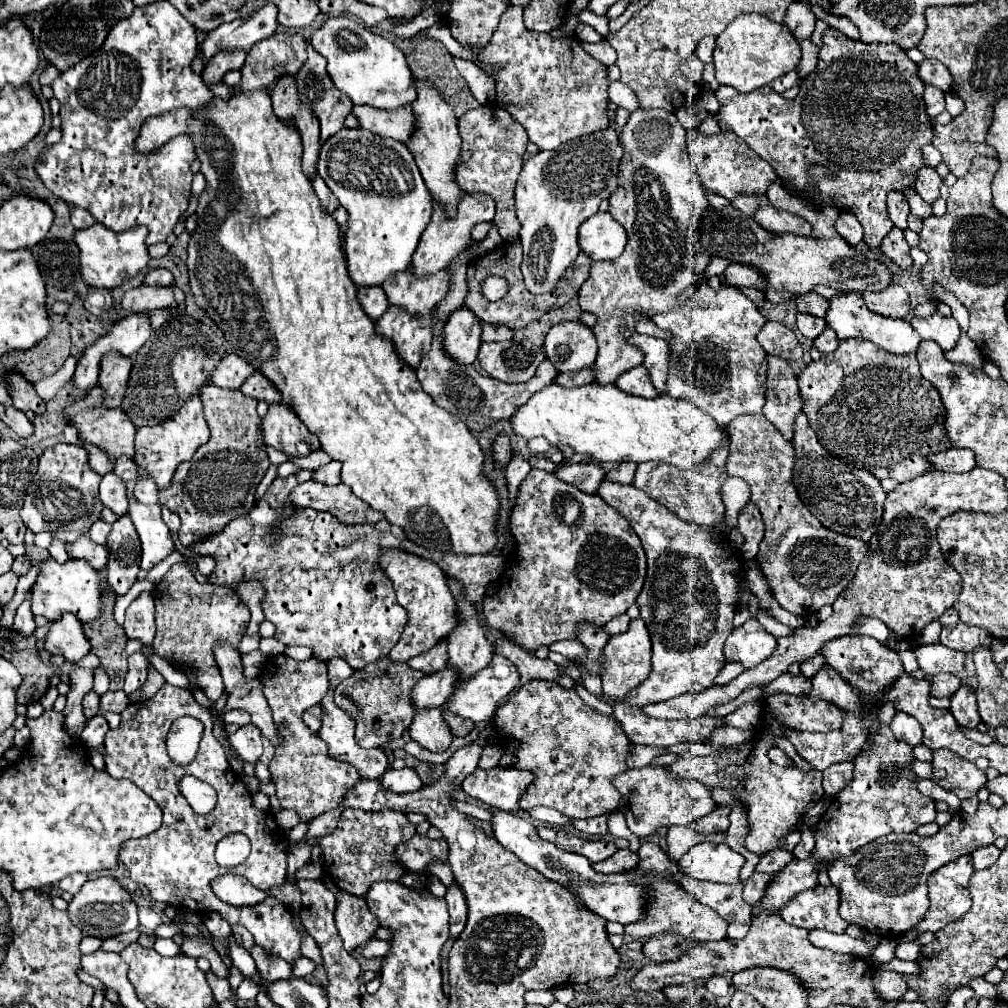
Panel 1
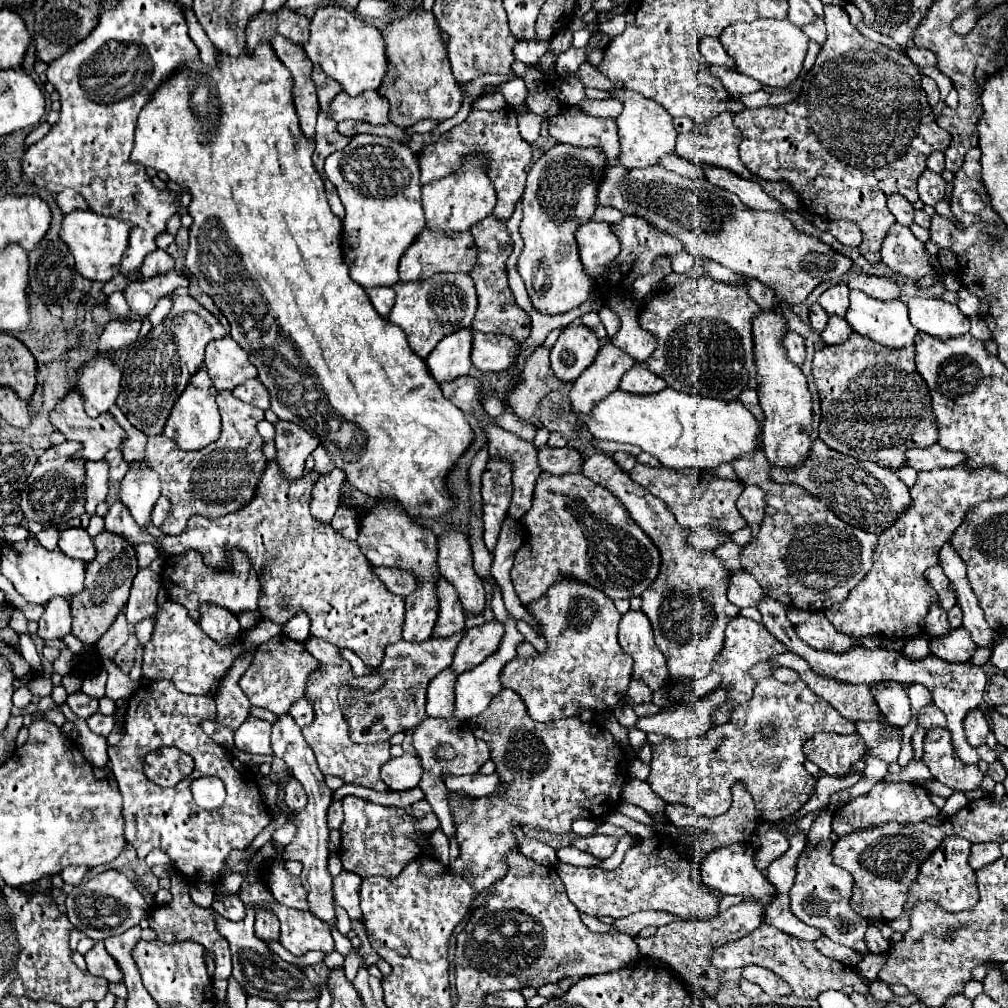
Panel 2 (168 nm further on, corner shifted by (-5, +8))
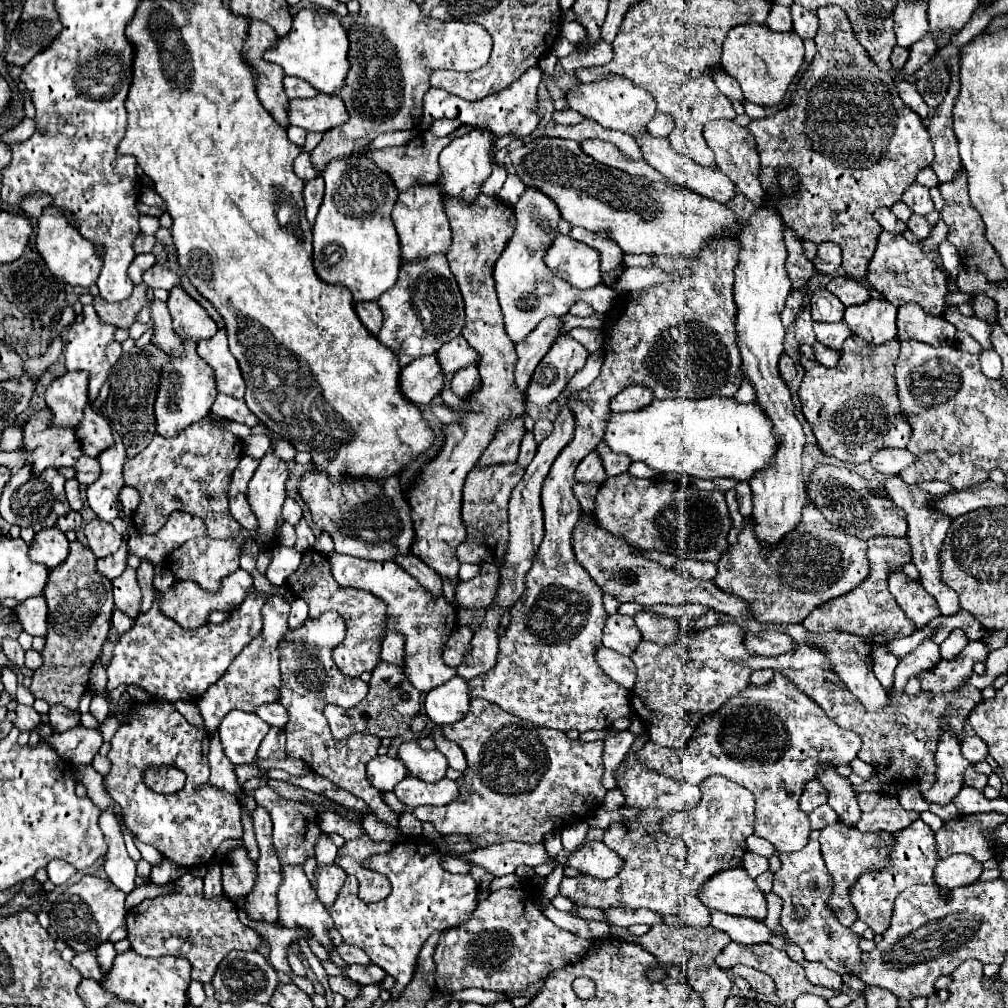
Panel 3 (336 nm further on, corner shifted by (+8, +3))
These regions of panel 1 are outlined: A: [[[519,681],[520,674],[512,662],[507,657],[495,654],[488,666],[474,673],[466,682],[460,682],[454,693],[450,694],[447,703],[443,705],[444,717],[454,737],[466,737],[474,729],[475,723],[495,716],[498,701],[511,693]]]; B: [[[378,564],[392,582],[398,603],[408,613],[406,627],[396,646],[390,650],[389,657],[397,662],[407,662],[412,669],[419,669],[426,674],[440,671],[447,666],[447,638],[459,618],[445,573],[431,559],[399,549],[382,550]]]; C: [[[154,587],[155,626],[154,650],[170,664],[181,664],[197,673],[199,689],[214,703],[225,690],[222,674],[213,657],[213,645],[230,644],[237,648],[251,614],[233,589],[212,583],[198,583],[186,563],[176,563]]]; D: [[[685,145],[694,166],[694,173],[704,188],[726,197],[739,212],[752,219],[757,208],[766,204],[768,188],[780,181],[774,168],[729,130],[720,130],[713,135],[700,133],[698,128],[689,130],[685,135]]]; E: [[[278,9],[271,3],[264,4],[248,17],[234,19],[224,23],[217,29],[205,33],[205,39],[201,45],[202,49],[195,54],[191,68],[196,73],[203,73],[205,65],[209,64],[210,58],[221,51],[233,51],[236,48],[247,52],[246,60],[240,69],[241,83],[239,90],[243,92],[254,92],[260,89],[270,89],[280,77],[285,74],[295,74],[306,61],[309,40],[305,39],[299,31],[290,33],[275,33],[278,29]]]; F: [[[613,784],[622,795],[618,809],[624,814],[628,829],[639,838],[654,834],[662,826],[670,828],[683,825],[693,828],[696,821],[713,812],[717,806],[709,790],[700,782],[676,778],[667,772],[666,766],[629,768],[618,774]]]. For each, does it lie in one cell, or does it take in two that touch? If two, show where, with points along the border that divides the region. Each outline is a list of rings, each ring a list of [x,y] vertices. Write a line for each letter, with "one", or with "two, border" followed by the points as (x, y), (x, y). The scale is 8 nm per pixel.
A: two, border (447, 703), (446, 706), (451, 712), (474, 723)
B: two, border (446, 639), (441, 639), (432, 647), (415, 654), (407, 662)
C: one
D: two, border (766, 198), (760, 194), (743, 194), (737, 196), (733, 201)
E: two, border (274, 33), (261, 38), (248, 52)
F: one

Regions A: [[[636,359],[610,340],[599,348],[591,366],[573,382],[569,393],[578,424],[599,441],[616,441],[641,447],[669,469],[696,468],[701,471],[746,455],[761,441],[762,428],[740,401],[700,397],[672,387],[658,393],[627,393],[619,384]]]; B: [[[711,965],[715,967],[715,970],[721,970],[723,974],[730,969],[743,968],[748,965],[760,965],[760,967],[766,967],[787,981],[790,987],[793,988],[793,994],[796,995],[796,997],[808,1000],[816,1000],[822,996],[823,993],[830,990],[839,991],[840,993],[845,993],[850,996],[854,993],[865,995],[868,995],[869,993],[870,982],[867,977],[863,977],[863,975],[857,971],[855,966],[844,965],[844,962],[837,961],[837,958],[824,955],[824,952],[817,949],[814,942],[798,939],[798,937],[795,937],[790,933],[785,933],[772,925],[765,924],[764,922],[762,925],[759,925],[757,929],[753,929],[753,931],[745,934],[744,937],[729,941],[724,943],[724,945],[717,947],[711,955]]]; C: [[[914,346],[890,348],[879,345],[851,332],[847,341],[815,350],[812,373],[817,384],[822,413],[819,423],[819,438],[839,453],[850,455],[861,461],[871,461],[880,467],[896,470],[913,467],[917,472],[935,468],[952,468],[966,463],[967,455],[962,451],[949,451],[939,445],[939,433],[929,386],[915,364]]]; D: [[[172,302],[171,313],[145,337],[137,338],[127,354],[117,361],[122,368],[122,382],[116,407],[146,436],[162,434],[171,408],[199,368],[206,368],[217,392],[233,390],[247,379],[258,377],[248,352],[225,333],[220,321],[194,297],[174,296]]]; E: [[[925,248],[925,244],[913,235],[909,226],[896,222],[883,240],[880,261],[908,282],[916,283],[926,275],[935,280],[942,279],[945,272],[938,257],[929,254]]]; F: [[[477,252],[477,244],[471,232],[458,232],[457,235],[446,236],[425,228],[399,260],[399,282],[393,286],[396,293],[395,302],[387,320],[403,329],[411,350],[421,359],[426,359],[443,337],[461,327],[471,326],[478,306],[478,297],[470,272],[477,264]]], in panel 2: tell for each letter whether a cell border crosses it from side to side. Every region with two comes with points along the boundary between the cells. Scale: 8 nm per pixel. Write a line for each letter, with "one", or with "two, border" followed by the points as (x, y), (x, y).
A: two, border (618, 388), (611, 390), (600, 398), (588, 413), (578, 412), (575, 414)
B: one
C: two, border (938, 442), (924, 447), (911, 447), (905, 453), (907, 465)
D: two, border (227, 335), (212, 340), (205, 347), (203, 366)
E: one
F: two, border (469, 274), (439, 272), (422, 280), (399, 282)

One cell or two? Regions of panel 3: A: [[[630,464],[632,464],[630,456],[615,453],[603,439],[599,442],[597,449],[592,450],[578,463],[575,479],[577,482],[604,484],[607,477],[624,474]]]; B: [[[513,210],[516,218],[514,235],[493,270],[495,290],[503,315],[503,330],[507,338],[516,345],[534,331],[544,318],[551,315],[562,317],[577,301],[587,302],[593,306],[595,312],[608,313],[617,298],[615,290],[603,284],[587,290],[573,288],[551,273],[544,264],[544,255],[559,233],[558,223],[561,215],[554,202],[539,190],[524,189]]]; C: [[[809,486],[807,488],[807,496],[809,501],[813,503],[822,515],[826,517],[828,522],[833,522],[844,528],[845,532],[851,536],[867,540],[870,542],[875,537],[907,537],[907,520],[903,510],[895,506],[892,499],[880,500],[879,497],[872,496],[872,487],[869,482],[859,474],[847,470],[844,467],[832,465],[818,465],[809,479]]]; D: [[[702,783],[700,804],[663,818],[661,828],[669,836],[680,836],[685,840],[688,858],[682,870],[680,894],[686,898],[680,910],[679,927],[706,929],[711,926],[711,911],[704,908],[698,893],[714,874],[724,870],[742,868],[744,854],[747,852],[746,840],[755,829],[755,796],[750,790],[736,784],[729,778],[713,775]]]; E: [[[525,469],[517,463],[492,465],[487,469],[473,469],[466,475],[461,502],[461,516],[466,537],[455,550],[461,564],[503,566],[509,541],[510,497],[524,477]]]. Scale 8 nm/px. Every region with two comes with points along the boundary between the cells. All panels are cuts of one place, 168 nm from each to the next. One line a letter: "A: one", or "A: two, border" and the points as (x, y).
A: two, border (597, 448), (602, 468), (607, 476)
B: one
C: one
D: one
E: one

